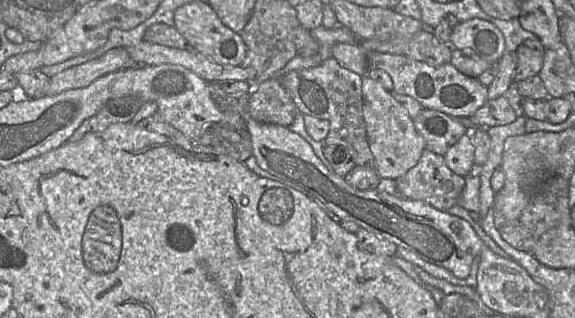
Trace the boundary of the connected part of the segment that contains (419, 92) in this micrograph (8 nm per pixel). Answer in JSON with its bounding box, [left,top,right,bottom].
[367,51,487,118]

